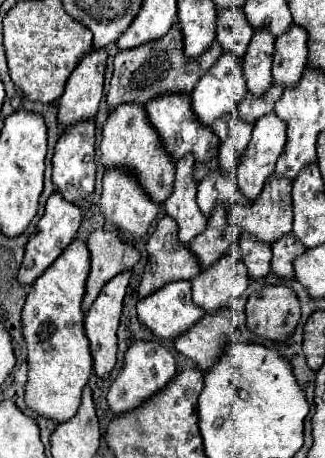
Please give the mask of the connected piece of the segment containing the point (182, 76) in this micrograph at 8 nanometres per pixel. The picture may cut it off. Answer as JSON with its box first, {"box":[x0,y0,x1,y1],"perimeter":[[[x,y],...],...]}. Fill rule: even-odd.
{"box":[108,21,222,109],"perimeter":[[[176,21],[172,25],[170,33],[166,33],[164,37],[148,41],[134,49],[118,51],[118,55],[114,59],[114,75],[112,75],[110,89],[108,89],[108,107],[114,109],[116,105],[130,103],[130,101],[146,105],[156,95],[170,93],[170,91],[192,93],[192,89],[198,83],[198,79],[202,77],[202,73],[206,73],[206,69],[210,69],[210,65],[218,59],[220,53],[222,53],[222,45],[218,41],[214,41],[198,59],[188,59],[184,55],[182,29]],[[198,67],[200,67],[200,73],[198,73]]]}

